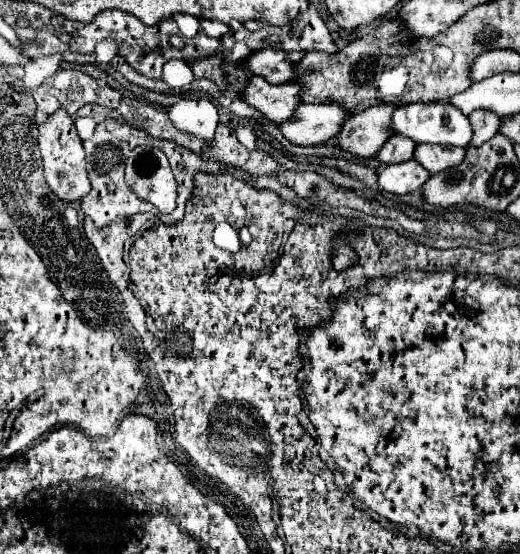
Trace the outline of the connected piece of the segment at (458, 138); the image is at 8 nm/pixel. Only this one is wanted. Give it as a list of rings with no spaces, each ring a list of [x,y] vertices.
[[[413,103],[413,105],[397,107],[391,117],[391,131],[393,135],[403,135],[417,141],[417,145],[435,143],[435,145],[467,147],[471,137],[469,119],[459,109],[453,109],[453,105],[449,103]]]

